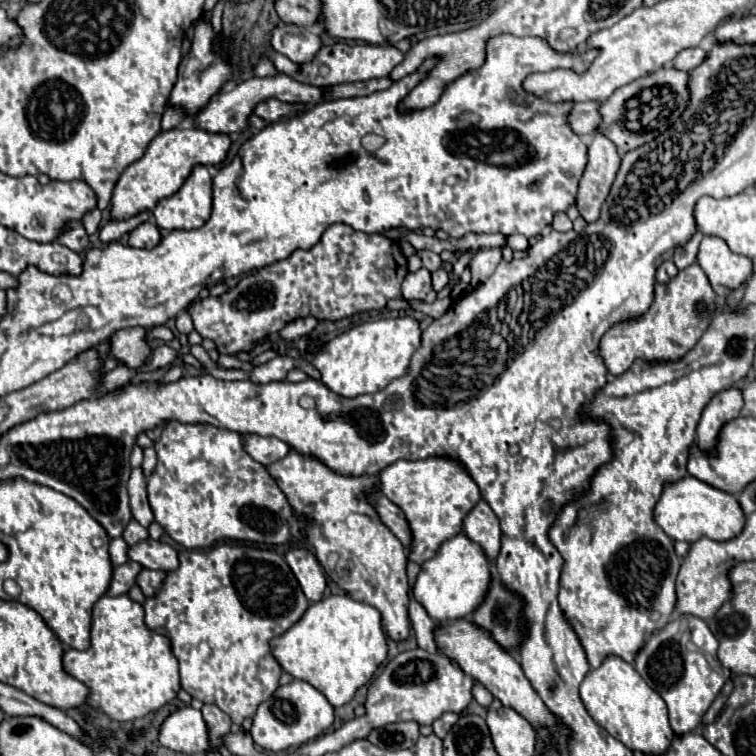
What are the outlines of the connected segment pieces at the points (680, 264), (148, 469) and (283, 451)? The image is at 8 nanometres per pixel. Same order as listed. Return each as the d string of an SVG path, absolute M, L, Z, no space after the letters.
M696 232L684 246L680 246L680 248L676 250L676 254L674 254L672 260L674 260L674 264L676 264L678 270L688 268L690 264L696 262L696 256L698 256L698 244L702 242L702 238L704 238L704 234L702 234L702 232Z
M150 446L150 448L144 448L144 462L142 462L142 470L144 470L144 476L148 478L156 468L156 450Z
M248 434L246 436L246 444L244 444L246 452L260 464L272 464L274 460L282 460L282 456L286 456L292 448L278 440L278 438L272 438L272 436L254 436L254 434Z

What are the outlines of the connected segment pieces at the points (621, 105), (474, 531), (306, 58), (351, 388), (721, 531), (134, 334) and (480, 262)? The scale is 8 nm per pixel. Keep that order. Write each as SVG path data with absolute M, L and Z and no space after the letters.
M664 66L650 76L638 78L626 86L618 88L602 104L604 122L600 124L600 132L618 146L620 154L626 154L628 150L634 150L634 148L654 140L668 126L672 126L684 112L684 108L688 104L686 82L688 82L688 72L674 70L672 66Z
M480 500L464 518L464 528L466 536L470 540L474 540L476 544L480 544L480 548L484 550L484 554L490 560L498 558L500 552L500 538L502 538L502 528L498 524L498 518L494 516L492 508Z
M282 24L272 30L270 44L276 52L288 56L292 62L310 62L320 50L320 36L312 34L304 26Z
M410 316L382 318L364 322L332 338L318 352L310 352L308 362L320 372L322 384L344 398L372 394L386 388L392 380L410 372L410 358L420 348L420 328Z
M686 476L674 484L664 486L662 498L654 508L654 520L672 540L686 540L690 544L702 536L718 542L732 540L742 532L746 524L742 506L732 494L718 490L694 476Z
M124 328L124 330L116 332L110 340L112 340L112 352L110 354L132 368L142 366L146 356L150 354L150 346L146 342L146 330L144 328Z
M488 248L488 250L480 250L478 254L474 254L474 258L468 264L468 268L472 272L472 286L478 286L484 280L488 280L492 276L494 268L500 264L500 260L502 260L500 248Z

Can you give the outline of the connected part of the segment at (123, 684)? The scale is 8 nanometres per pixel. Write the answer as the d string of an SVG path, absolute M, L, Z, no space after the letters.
M128 594L102 596L92 608L92 646L84 652L66 650L64 670L90 688L88 704L112 720L136 720L156 712L176 698L180 690L178 660L170 652L170 640L150 632L144 624L144 608Z

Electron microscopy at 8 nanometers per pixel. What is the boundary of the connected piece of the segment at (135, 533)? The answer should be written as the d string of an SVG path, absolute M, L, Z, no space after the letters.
M134 518L130 520L130 524L126 526L126 530L124 530L124 540L126 540L126 544L130 546L130 544L138 544L138 542L142 542L142 540L146 540L148 538L148 530L144 528L144 526L140 526Z

